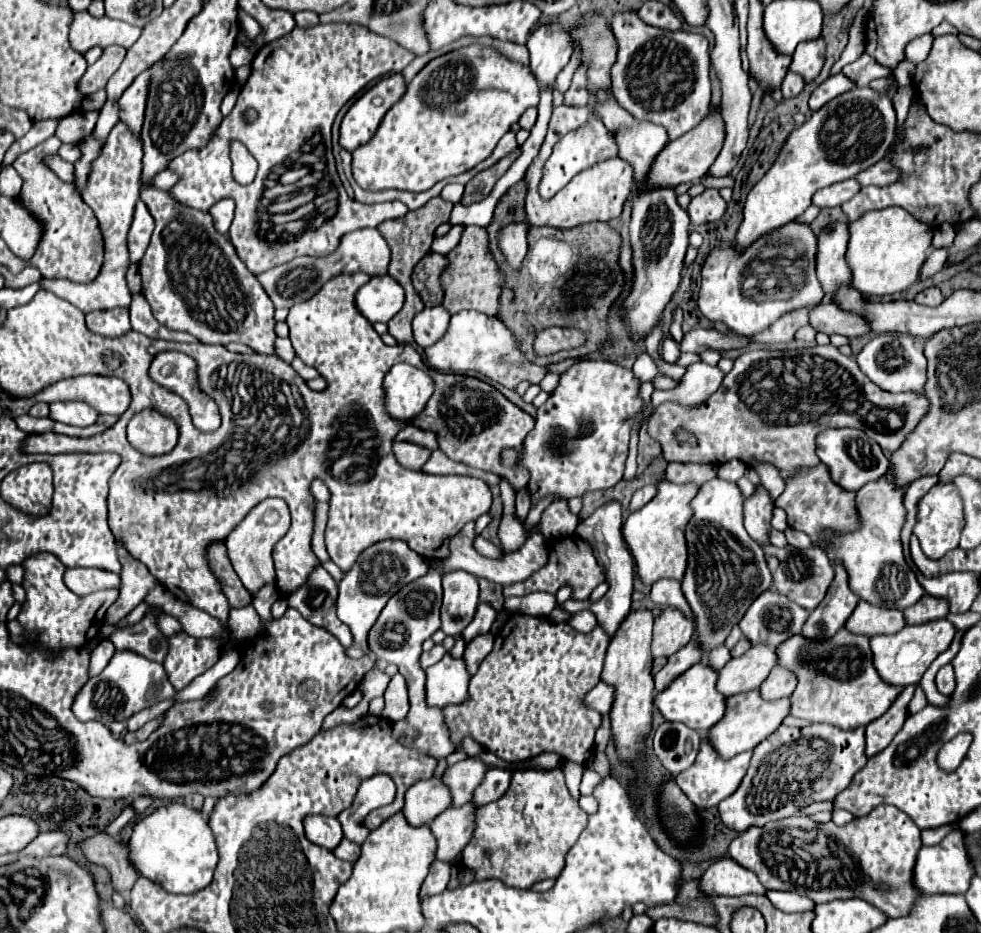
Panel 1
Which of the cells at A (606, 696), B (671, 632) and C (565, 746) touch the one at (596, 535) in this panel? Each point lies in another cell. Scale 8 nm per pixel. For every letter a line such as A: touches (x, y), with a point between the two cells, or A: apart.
A: apart
B: apart
C: touches (604, 631)

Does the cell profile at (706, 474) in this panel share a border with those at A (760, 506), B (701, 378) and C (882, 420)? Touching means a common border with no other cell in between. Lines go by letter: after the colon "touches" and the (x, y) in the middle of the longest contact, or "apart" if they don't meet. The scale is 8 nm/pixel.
A: apart
B: apart
C: touches (693, 463)

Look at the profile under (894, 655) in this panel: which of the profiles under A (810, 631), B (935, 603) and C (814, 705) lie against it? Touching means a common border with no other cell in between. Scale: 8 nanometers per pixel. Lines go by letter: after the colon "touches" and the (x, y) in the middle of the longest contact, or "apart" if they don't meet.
A: apart
B: touches (927, 621)
C: touches (877, 670)

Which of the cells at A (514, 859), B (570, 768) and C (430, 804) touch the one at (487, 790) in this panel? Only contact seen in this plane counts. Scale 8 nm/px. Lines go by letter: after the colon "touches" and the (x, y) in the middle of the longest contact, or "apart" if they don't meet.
A: touches (500, 796)
B: apart
C: apart

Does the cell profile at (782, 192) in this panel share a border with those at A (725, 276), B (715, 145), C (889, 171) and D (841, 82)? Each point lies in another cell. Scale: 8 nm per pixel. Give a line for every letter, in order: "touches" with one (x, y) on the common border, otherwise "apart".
A: touches (762, 233)
B: apart
C: touches (871, 166)
D: touches (833, 98)

